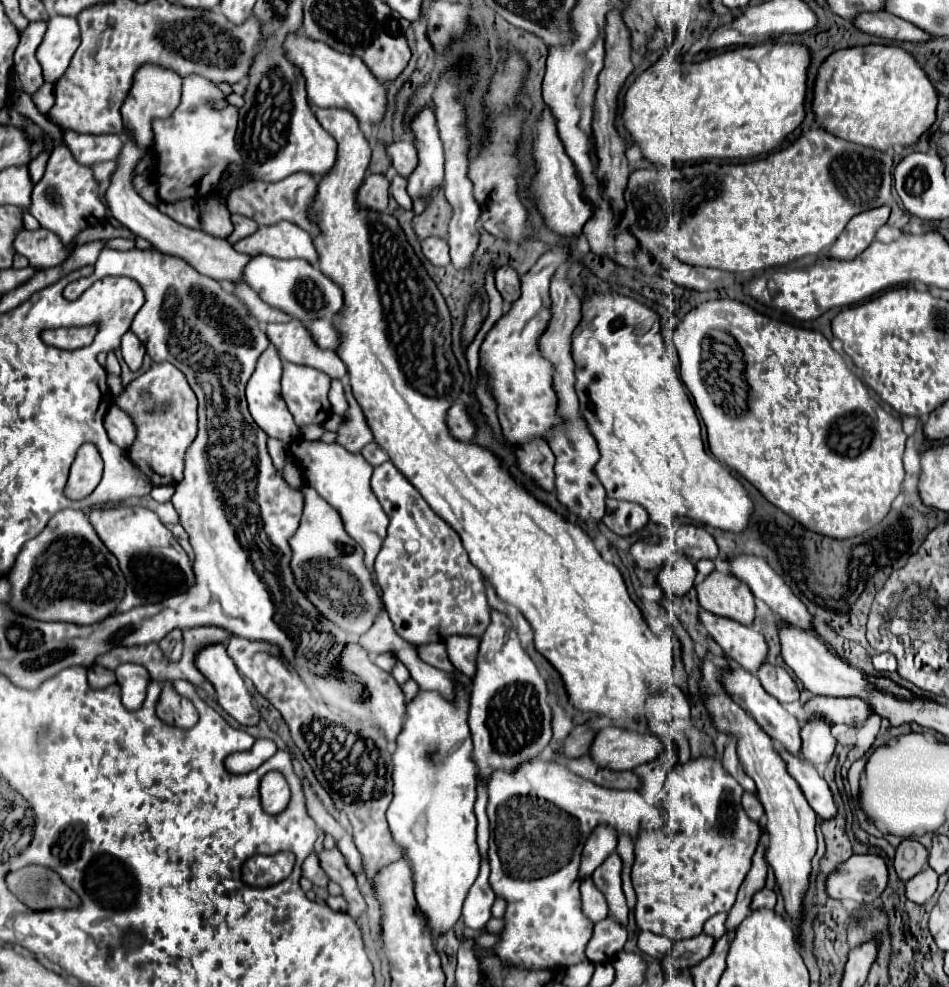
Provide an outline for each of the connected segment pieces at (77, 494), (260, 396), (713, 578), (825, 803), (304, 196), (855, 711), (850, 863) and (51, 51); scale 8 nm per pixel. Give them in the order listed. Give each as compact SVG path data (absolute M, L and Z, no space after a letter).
M92 443L83 444L70 468L70 476L64 490L66 498L70 500L88 498L96 484L100 482L102 473L103 463L99 451Z
M270 344L266 348L266 352L260 356L258 366L254 370L254 376L248 380L246 386L246 400L248 400L248 410L254 418L254 422L270 436L270 438L278 438L284 444L294 442L294 438L300 434L292 414L286 410L286 402L282 402L280 396L280 378L282 378L282 360L278 356L278 350Z
M712 572L696 586L700 606L712 614L732 618L750 626L754 620L754 596L750 588L732 574Z
M778 748L778 752L782 754L782 758L788 764L788 772L792 774L792 778L800 784L802 792L808 798L808 804L812 806L812 810L822 818L822 820L830 820L838 814L838 806L834 802L832 790L826 784L826 780L818 774L818 770L814 766L810 766L806 760L800 760L798 756L788 754L786 750Z
M296 172L278 182L258 182L258 180L246 182L244 186L240 186L238 190L228 194L226 204L232 214L242 214L246 218L252 218L260 226L262 224L270 226L270 224L288 220L288 222L304 228L308 234L316 236L318 228L314 224L310 224L310 220L306 218L306 208L312 202L314 192L316 192L316 178L310 176L308 172Z
M814 696L806 704L806 718L826 716L832 724L852 724L866 720L870 716L870 706L862 702L862 698L826 698Z
M854 854L826 880L826 892L838 900L876 902L888 886L888 868L878 854Z
M52 16L48 20L46 36L36 52L44 70L44 80L54 84L68 68L76 48L80 46L80 26L72 16Z

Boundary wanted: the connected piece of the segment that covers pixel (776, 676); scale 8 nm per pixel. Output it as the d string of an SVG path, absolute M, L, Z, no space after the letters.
M762 664L762 668L758 670L758 680L762 682L762 686L766 688L766 692L770 696L774 696L780 704L788 704L798 700L798 686L792 680L792 676L774 664Z

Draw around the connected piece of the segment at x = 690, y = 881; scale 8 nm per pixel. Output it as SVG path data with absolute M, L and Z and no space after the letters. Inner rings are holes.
M676 750L676 763L678 766L670 769L664 786L659 788L656 795L656 787L647 788L643 796L644 802L648 806L656 806L662 810L664 822L662 822L662 832L668 838L660 838L660 830L646 830L642 828L636 836L634 844L634 868L632 868L632 882L636 890L636 922L640 930L650 930L654 934L664 934L664 922L666 922L666 938L672 940L686 940L702 932L704 922L718 912L728 912L730 906L734 906L734 898L738 894L738 888L750 870L750 858L756 850L758 838L760 838L760 826L752 820L742 810L740 798L744 790L740 784L722 768L722 764L714 758L698 758L690 760L686 764L681 764L678 760ZM666 812L670 814L672 820L666 822ZM664 902L670 904L670 908L664 908Z

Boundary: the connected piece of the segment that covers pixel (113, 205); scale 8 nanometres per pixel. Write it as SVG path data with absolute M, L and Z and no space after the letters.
M124 138L124 148L122 154L118 156L118 168L110 180L110 186L106 190L106 200L108 200L108 212L110 216L114 216L120 224L124 224L126 228L130 228L136 236L146 238L150 244L154 244L160 252L164 254L172 254L178 258L184 258L190 266L194 266L200 274L210 276L214 280L226 280L226 282L236 282L242 278L242 270L248 264L250 256L248 254L240 254L232 248L232 244L224 238L216 238L210 236L204 230L194 230L194 228L186 228L178 222L174 222L172 218L166 218L166 214L162 214L154 204L144 202L144 198L138 196L138 192L132 186L132 168L136 166L136 162L142 158L144 154L134 146L134 142L130 138Z

